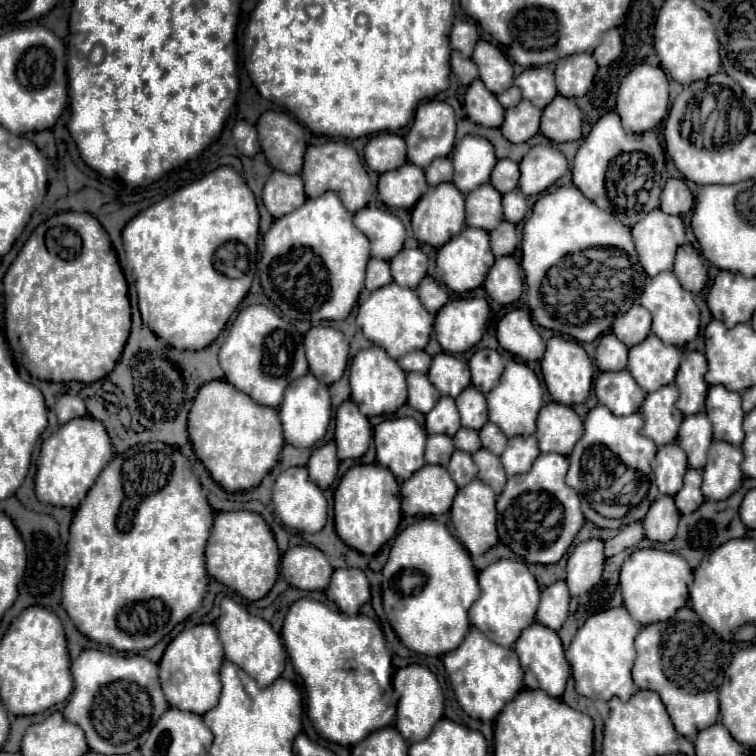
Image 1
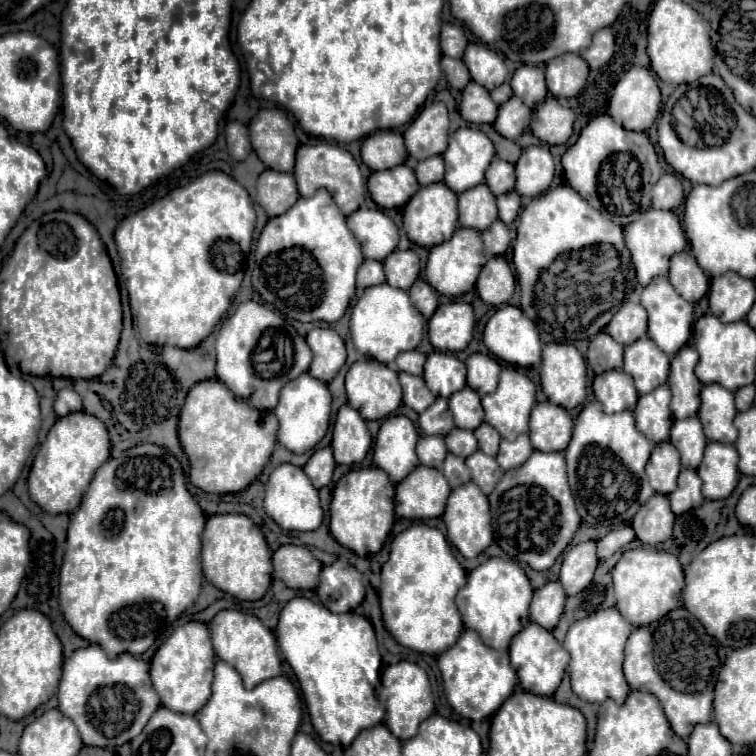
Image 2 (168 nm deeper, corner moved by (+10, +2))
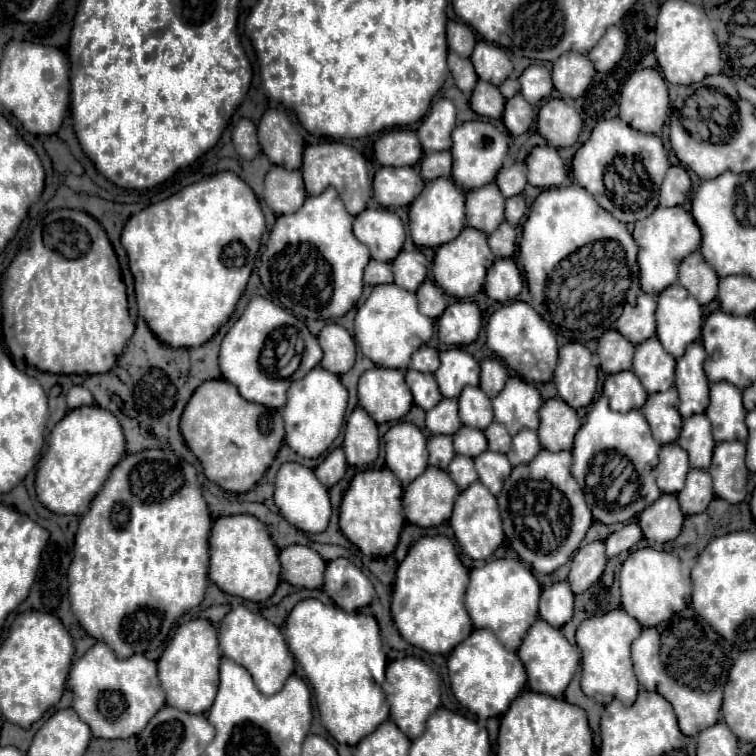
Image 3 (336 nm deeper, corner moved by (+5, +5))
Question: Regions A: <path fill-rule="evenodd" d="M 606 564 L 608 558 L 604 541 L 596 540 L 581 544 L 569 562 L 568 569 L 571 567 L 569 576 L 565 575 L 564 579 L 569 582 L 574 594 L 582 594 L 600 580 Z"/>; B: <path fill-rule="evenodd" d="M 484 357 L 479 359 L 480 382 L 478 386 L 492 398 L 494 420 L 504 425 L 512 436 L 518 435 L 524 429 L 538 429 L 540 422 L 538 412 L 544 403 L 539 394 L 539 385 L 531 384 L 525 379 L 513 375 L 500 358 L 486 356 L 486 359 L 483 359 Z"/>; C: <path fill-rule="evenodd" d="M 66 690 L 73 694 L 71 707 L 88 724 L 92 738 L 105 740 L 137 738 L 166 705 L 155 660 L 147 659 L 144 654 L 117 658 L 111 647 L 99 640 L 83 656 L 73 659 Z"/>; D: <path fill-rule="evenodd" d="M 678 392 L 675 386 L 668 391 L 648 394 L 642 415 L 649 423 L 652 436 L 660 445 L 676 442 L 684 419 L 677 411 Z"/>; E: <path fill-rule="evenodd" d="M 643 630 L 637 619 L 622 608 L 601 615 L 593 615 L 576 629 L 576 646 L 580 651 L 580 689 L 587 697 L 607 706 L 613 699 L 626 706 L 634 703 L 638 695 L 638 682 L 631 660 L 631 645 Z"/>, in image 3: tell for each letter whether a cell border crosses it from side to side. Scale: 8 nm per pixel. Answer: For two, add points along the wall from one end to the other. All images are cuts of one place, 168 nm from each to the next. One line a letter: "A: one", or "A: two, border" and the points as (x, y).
A: one
B: two, border (511, 373), (501, 390), (491, 397)
C: one
D: one
E: one

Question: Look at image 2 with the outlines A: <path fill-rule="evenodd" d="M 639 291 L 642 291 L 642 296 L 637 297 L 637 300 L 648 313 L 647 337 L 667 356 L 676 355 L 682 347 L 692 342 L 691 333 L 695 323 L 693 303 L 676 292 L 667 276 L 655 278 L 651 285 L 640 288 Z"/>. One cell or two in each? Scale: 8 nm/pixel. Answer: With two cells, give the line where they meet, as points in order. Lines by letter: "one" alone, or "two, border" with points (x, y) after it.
A: one

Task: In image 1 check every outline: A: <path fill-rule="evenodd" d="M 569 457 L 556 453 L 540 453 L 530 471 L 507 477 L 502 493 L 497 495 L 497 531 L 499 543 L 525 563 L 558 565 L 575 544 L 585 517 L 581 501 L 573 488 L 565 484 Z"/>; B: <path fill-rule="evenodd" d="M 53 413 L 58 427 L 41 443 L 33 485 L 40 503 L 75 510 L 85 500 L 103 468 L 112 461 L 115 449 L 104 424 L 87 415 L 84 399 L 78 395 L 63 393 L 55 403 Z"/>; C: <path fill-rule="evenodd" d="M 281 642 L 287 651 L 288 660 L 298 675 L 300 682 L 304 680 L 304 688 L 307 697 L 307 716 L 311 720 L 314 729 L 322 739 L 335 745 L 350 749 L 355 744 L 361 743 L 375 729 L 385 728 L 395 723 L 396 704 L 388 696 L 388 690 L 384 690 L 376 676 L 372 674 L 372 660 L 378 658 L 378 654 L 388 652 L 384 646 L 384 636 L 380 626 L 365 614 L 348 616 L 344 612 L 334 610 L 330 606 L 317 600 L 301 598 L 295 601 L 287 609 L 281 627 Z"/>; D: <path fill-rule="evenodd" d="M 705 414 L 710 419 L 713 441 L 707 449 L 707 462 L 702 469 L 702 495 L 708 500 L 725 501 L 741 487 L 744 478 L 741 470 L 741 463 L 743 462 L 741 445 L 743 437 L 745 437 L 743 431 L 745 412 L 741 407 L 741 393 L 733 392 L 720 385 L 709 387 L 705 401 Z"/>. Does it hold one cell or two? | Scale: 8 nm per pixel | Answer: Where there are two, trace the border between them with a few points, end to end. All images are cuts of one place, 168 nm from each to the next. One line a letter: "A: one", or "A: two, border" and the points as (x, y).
A: one
B: two, border (86, 415), (74, 417), (58, 425)
C: one
D: two, border (713, 441), (724, 440), (740, 447)

